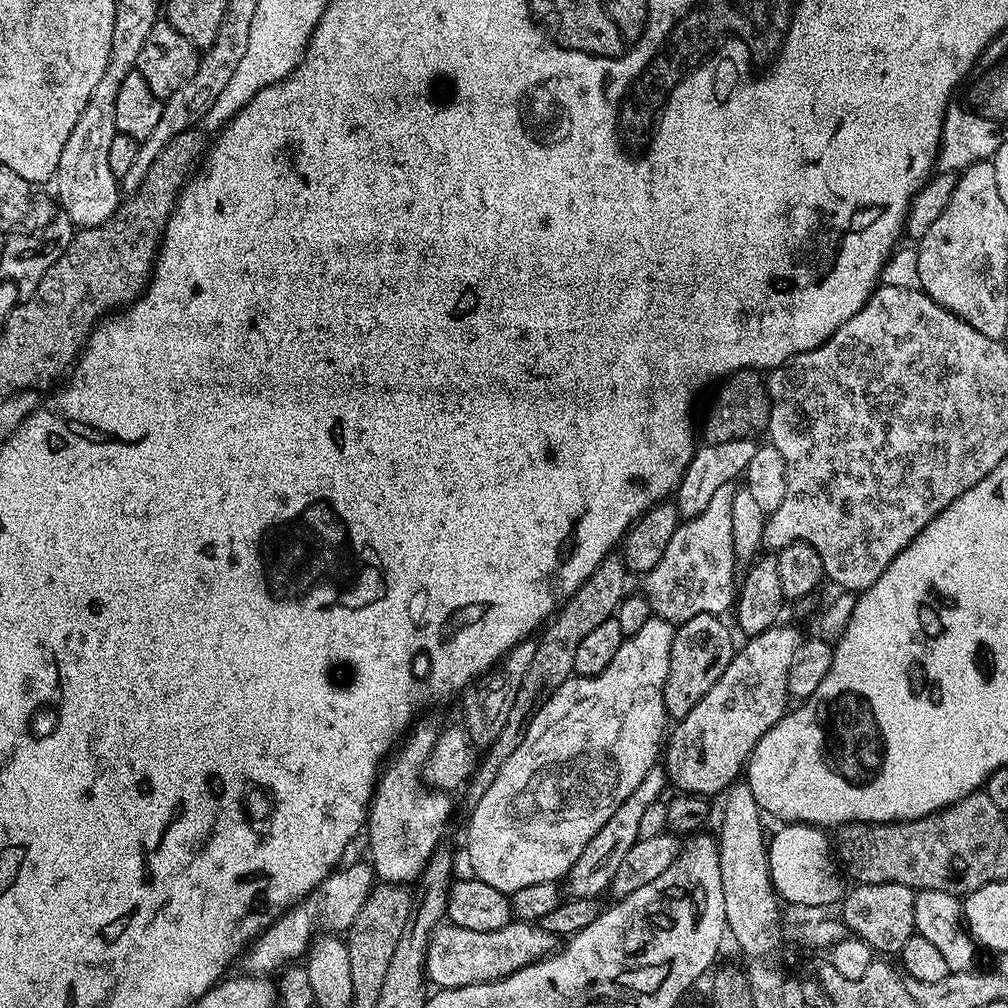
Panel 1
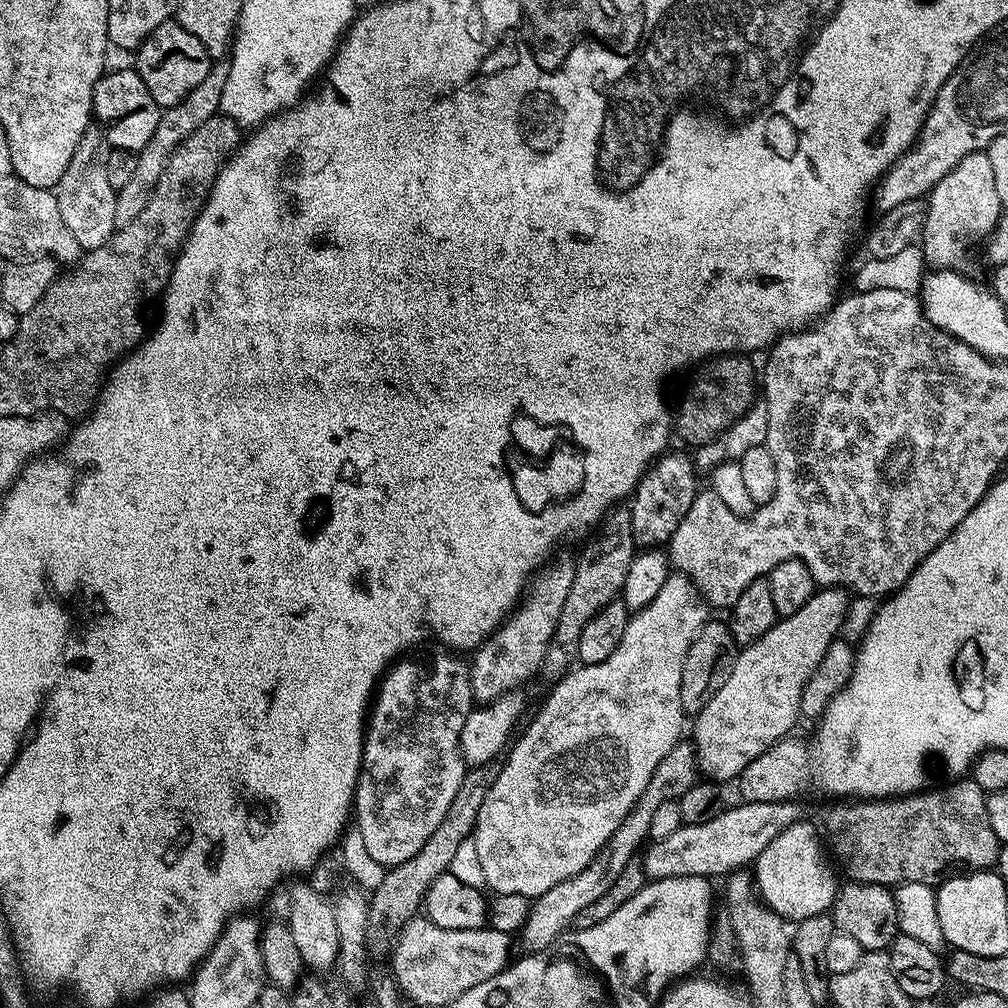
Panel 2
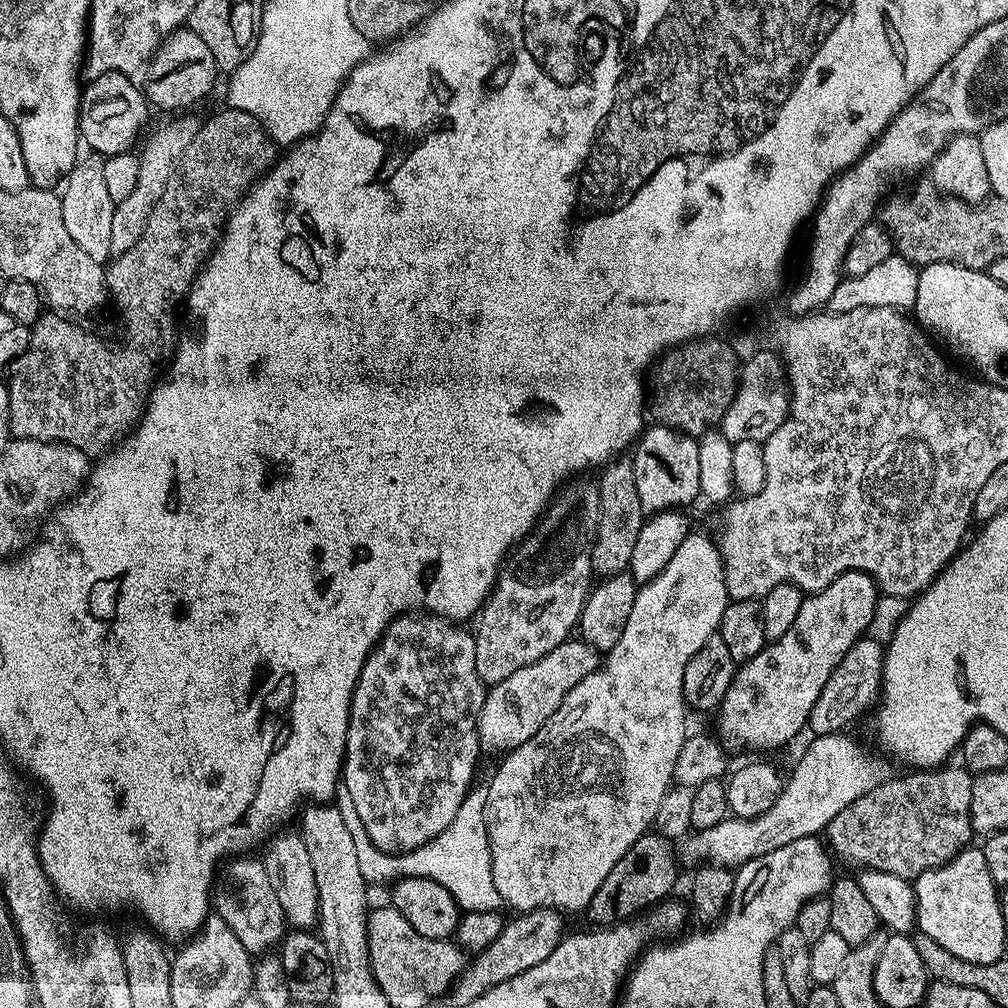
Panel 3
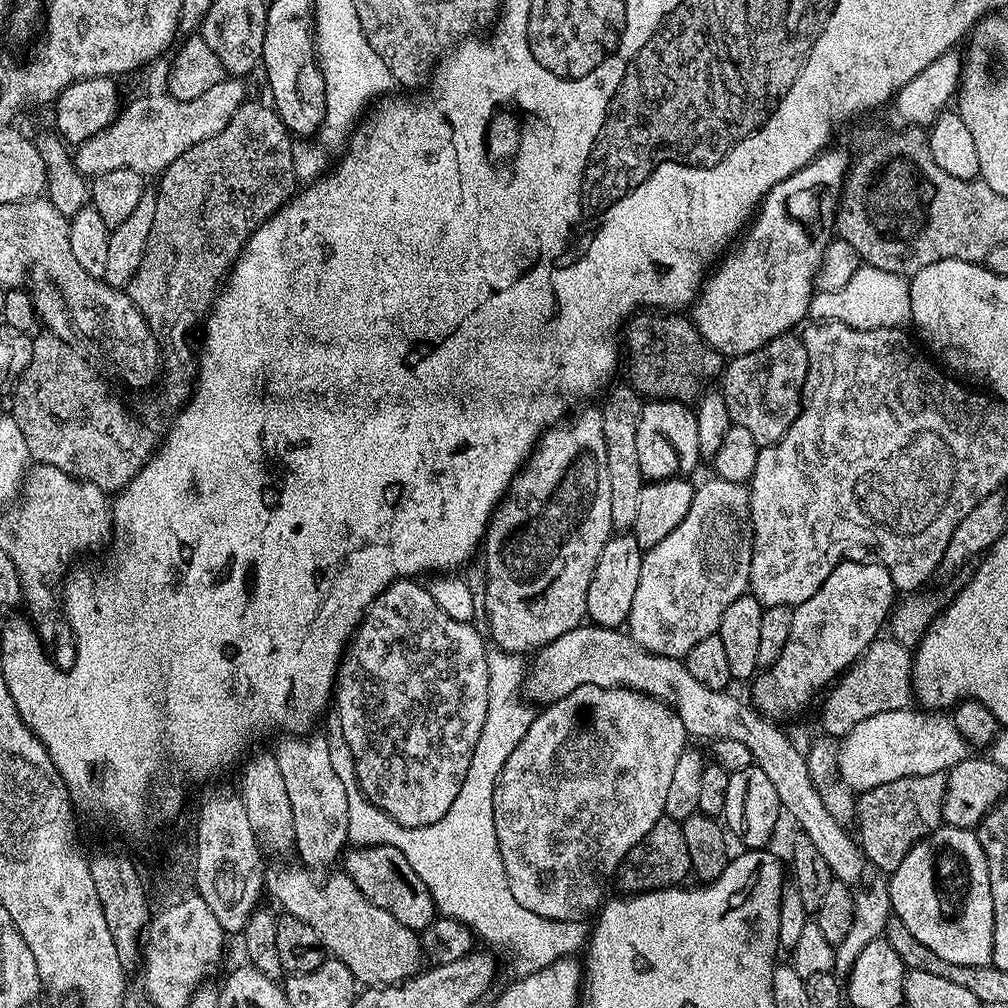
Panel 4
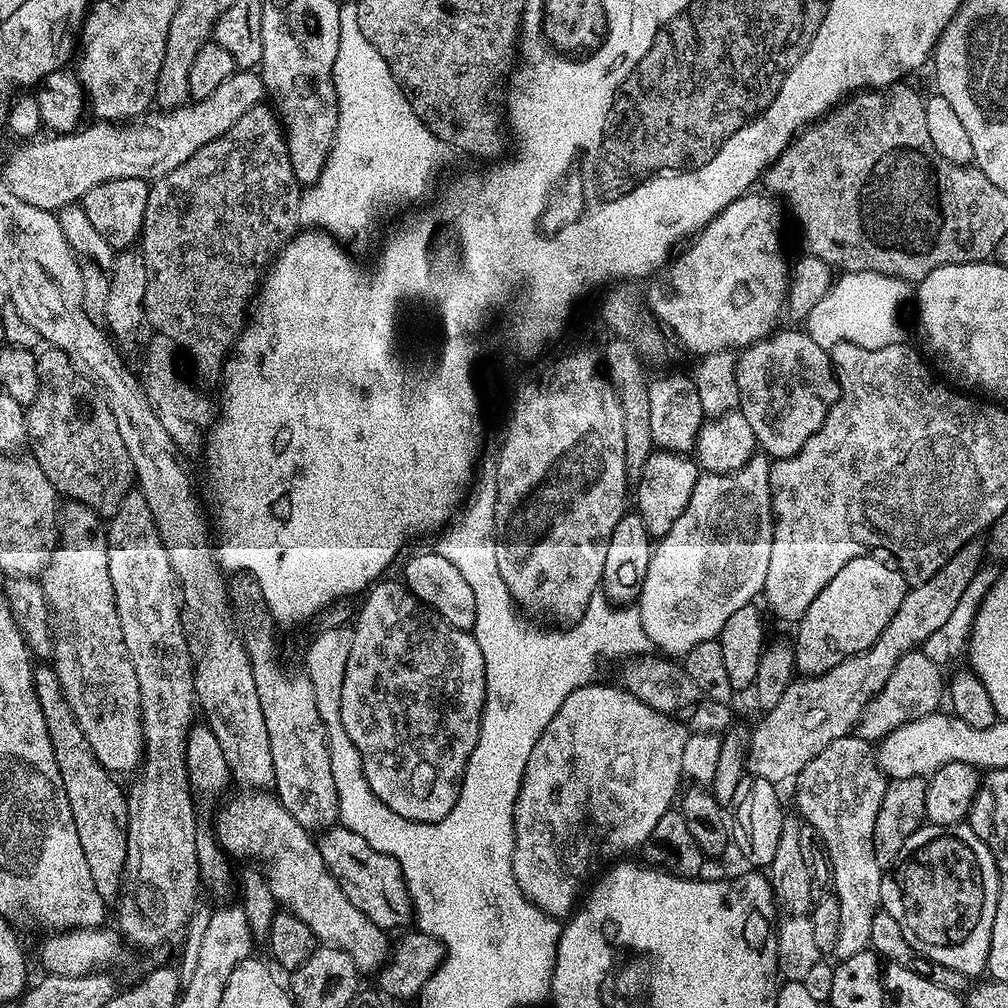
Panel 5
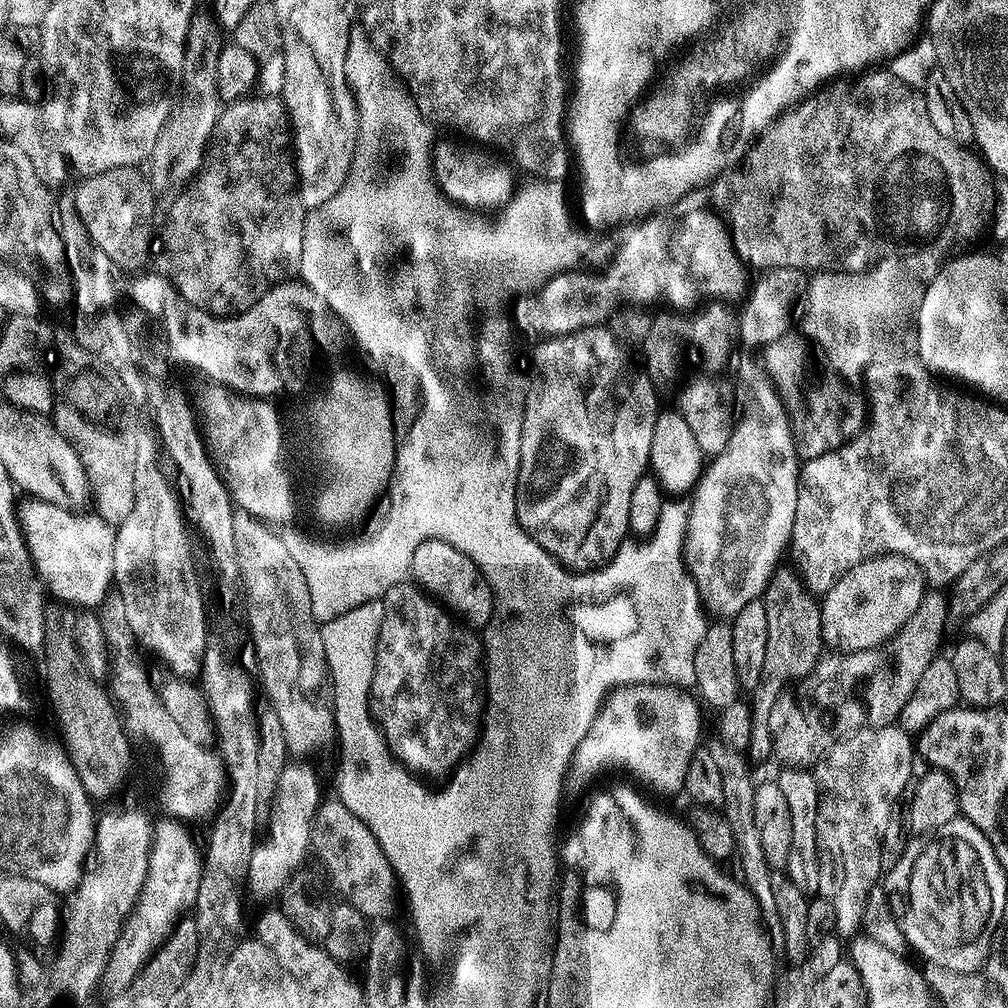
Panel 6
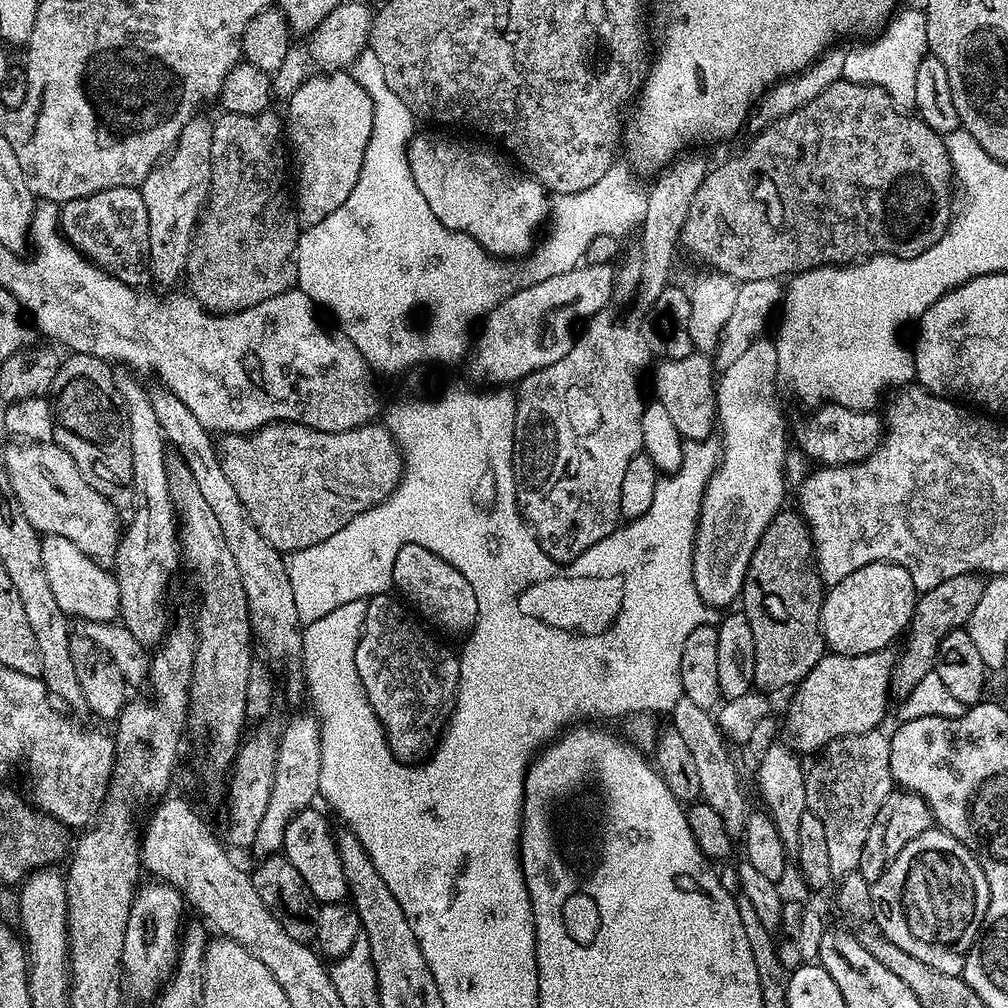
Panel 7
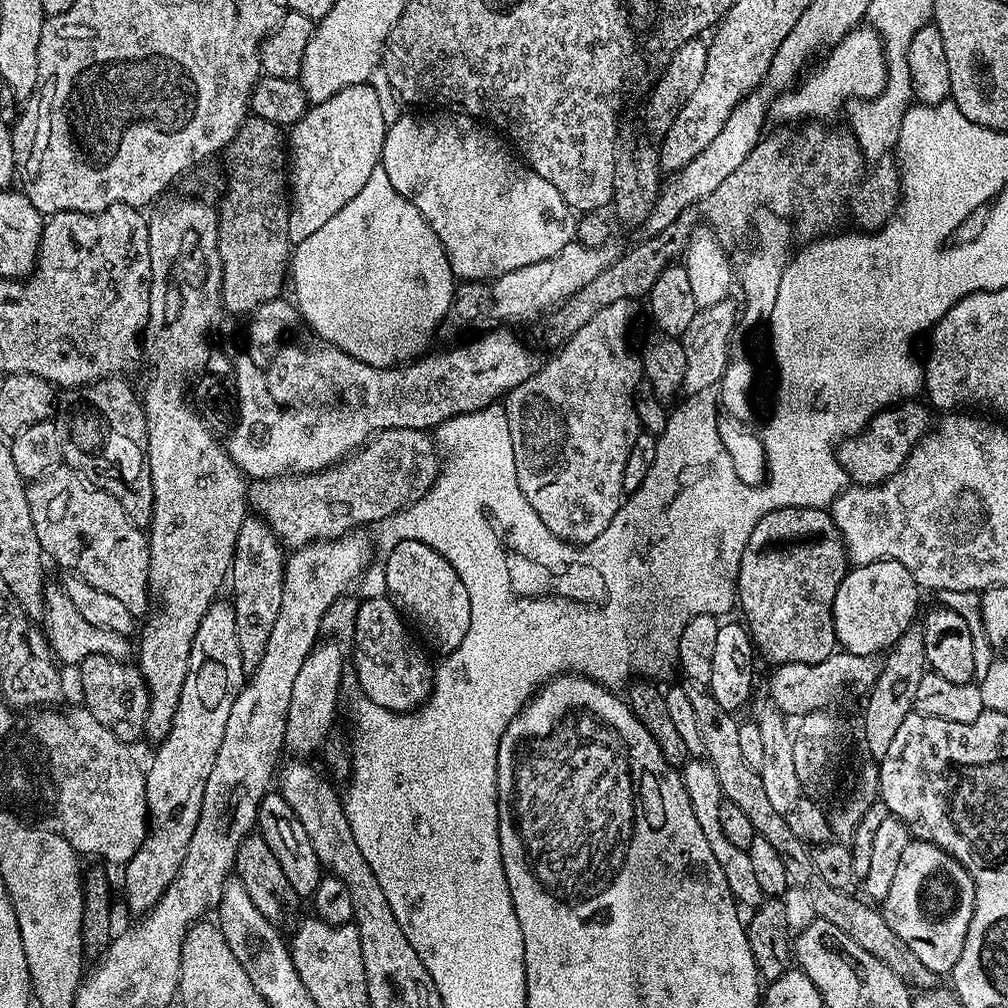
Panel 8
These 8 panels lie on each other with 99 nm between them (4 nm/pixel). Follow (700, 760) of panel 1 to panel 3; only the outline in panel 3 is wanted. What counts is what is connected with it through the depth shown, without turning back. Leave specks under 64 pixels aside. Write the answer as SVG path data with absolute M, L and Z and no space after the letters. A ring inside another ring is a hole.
M844 572L820 592L805 595L801 610L786 634L765 643L764 649L737 667L736 677L726 690L718 709L720 732L718 739L725 749L732 748L780 748L788 744L801 731L807 729L810 710L826 686L826 678L842 662L842 658L867 633L868 623L874 615L878 589L871 576L865 572Z

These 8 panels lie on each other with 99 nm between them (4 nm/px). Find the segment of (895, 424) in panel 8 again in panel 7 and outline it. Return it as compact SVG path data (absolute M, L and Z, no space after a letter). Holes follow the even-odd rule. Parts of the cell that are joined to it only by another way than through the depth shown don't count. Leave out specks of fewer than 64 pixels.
M841 404L819 405L800 424L794 440L799 451L803 452L809 461L817 460L820 466L839 466L854 464L865 460L880 445L882 439L882 420L875 411L855 412Z

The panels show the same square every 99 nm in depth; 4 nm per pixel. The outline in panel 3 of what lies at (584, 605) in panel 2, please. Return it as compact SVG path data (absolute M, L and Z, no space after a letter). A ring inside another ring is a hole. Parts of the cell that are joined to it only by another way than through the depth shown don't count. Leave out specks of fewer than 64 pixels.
M620 456L609 461L599 477L599 524L596 531L595 545L592 547L591 562L593 573L600 578L613 576L628 569L630 557L634 554L638 533L642 530L646 513L639 501L638 488L635 485L631 457Z

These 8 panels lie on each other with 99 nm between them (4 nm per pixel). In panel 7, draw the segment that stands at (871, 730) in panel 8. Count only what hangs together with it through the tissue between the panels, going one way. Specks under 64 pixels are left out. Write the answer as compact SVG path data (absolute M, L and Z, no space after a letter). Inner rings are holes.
M967 572L958 578L950 578L942 582L942 586L934 586L934 590L919 593L916 601L916 608L912 612L912 622L906 629L908 645L904 648L904 656L899 657L895 674L892 677L891 691L897 697L903 698L926 678L936 667L936 651L940 649L942 638L947 632L955 628L962 628L967 625L974 608L981 601L985 581L979 575Z

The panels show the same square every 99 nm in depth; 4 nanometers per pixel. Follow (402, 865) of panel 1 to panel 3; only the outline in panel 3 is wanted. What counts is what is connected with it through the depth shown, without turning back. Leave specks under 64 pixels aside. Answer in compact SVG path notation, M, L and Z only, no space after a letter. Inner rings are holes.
M415 611L405 612L402 616L395 616L393 620L386 626L386 630L380 635L380 640L372 648L371 654L366 658L366 662L362 666L362 674L358 674L358 682L354 686L354 694L350 702L350 718L348 719L348 729L346 730L346 750L344 751L344 767L342 769L342 782L346 786L346 790L350 790L350 798L354 798L354 810L358 810L358 818L362 818L362 826L366 826L366 834L370 838L370 842L374 846L378 846L378 850L383 852L391 852L399 854L402 852L413 852L416 848L420 848L423 844L430 843L438 834L442 834L442 830L446 830L446 826L450 826L450 822L454 822L454 814L458 814L458 806L462 806L462 802L466 798L468 789L473 787L474 780L472 775L476 772L476 759L482 756L480 747L480 739L476 734L478 726L478 718L482 710L482 702L486 691L485 684L478 678L478 666L474 666L474 646L476 645L476 637L471 631L468 632L467 627L461 626L459 623L451 620L445 620L442 616L433 616L427 612Z

